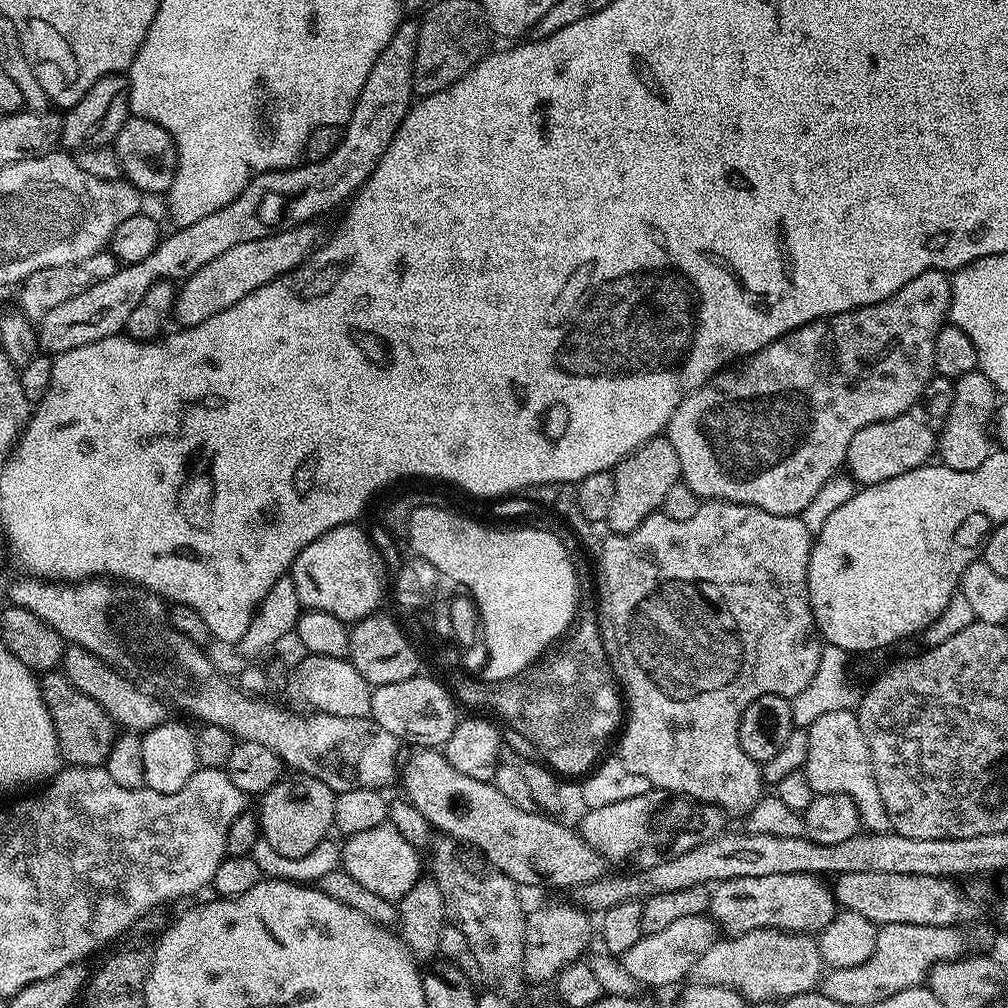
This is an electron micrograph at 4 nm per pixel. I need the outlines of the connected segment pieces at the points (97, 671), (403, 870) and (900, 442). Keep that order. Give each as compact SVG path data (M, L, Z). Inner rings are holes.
M75 646L65 647L64 656L60 659L60 668L64 676L86 698L94 698L102 710L112 719L113 724L121 729L137 734L149 732L151 728L157 728L169 719L170 712L163 700L159 696L143 689L139 684L123 676L106 662L99 660L94 654L90 654L84 648ZM168 711L168 712L167 712Z
M385 822L374 830L362 830L362 834L347 837L342 844L342 867L350 878L355 878L361 886L368 887L373 894L379 894L393 902L398 902L421 879L421 853L398 830Z
M905 414L890 418L886 422L862 426L862 430L858 430L854 438L850 438L850 446L846 450L844 462L847 475L853 478L857 485L867 486L898 478L898 474L918 470L929 463L937 451L938 436L934 428L932 432L933 425L927 419L924 420L919 420L916 414Z

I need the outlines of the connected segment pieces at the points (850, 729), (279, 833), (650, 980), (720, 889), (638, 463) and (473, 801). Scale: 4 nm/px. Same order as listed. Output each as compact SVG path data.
M852 708L830 710L822 718L814 718L807 728L810 738L810 750L806 753L806 762L802 769L810 790L818 796L822 794L846 794L858 806L861 825L871 833L889 831L886 806L882 794L878 794L878 782L872 769L870 746L862 726Z
M285 775L259 797L261 837L270 842L278 854L283 854L286 858L302 858L305 854L310 854L318 842L329 839L333 831L335 801L336 793L330 790L330 786L326 786L326 782L318 782L318 778L313 776Z
M707 915L681 918L666 926L666 930L658 934L641 936L630 950L622 954L622 963L626 974L634 978L637 985L649 984L652 988L664 988L667 984L676 984L684 975L691 973L696 967L698 958L710 950L710 946L718 939L718 928Z
M766 874L762 878L730 878L721 880L711 889L707 915L718 925L721 933L741 936L750 930L777 928L779 932L819 934L836 917L838 905L831 887L821 877L802 874Z
M661 434L636 448L616 465L612 472L614 478L614 502L610 502L610 514L606 521L613 533L633 532L664 506L666 493L670 486L680 480L678 454L670 446L667 435Z
M416 748L413 756L402 764L403 795L418 811L422 818L432 825L437 833L459 840L461 845L475 850L491 867L509 876L518 886L529 884L532 888L575 889L586 882L594 882L606 875L606 862L581 838L575 827L569 826L539 810L522 810L498 790L495 783L458 774L444 756L443 751L434 748Z

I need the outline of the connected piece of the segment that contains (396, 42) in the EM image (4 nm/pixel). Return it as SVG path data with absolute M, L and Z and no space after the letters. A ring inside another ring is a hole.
M416 18L405 19L394 30L394 38L386 42L386 50L382 57L383 63L389 64L392 68L384 68L376 64L370 69L370 75L366 78L366 86L362 86L362 94L358 94L358 102L354 102L354 110L350 114L346 127L343 129L338 146L322 162L313 164L304 162L294 168L283 168L277 172L267 172L261 176L255 176L222 210L214 210L214 214L206 214L206 218L198 218L185 228L177 227L176 232L172 232L161 239L160 244L150 254L150 258L142 258L142 262L134 262L117 267L110 278L98 282L98 286L90 286L82 290L82 294L77 294L74 298L69 298L66 302L61 302L59 306L54 306L46 318L38 321L38 331L40 333L40 347L48 354L63 354L75 352L82 346L90 342L98 342L102 338L119 336L127 329L128 319L134 311L134 306L142 302L142 297L159 280L170 280L173 282L183 282L190 278L206 262L214 262L218 254L226 254L226 250L231 250L238 246L238 242L254 242L258 238L273 236L279 232L285 232L291 228L296 228L300 224L315 221L315 216L320 216L323 212L328 212L331 208L339 209L341 205L352 199L356 191L372 177L382 154L394 142L394 134L398 134L398 126L406 118L406 114L414 103L414 93L412 91L412 75L414 74L414 58L416 57L416 43L420 33L420 20Z

